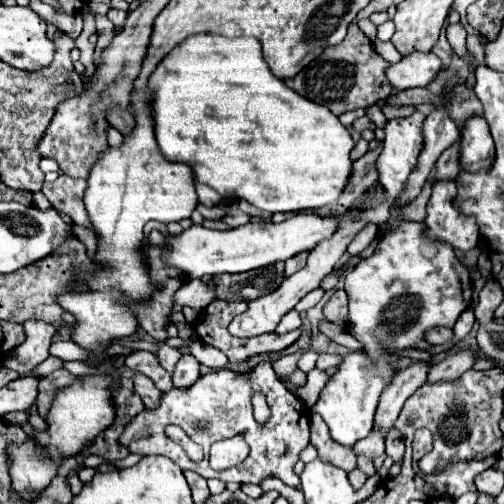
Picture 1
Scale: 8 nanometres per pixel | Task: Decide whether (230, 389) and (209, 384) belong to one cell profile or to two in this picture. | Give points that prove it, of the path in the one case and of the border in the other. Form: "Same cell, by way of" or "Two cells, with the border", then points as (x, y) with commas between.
Same cell, by way of (219, 383)

